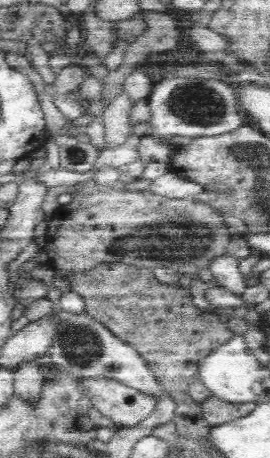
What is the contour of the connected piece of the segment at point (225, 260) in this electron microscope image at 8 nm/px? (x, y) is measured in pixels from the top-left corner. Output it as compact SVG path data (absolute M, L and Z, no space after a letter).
M231 246L208 263L209 271L213 274L217 286L223 287L237 296L241 296L246 289L245 275L238 268L239 261L235 246Z

